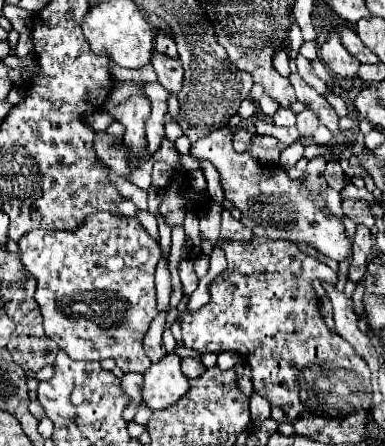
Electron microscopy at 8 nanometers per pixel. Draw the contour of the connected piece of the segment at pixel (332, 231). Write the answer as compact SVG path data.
M227 127L213 131L211 135L199 139L191 153L199 159L209 159L221 175L221 185L225 199L241 211L241 223L249 227L257 237L267 239L287 239L295 245L309 243L319 253L329 259L343 261L351 255L351 243L345 237L343 223L331 215L323 195L301 195L303 181L291 179L283 169L273 169L269 173L253 155L237 153L231 145L231 131Z

